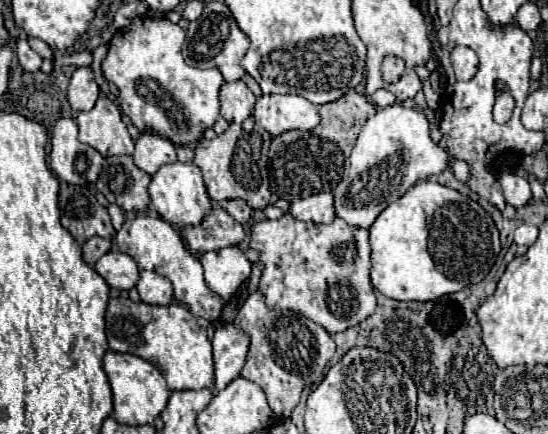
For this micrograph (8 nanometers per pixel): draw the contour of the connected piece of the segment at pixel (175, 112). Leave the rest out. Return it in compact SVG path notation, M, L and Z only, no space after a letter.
M136 17L124 31L116 31L110 41L110 49L106 59L102 61L102 73L110 83L118 87L118 101L124 113L132 119L132 123L144 133L156 133L166 137L176 147L196 143L204 137L204 131L214 127L216 119L220 117L220 103L218 91L224 83L224 77L216 69L196 69L184 63L182 59L182 45L186 41L186 31L168 21L166 17Z

